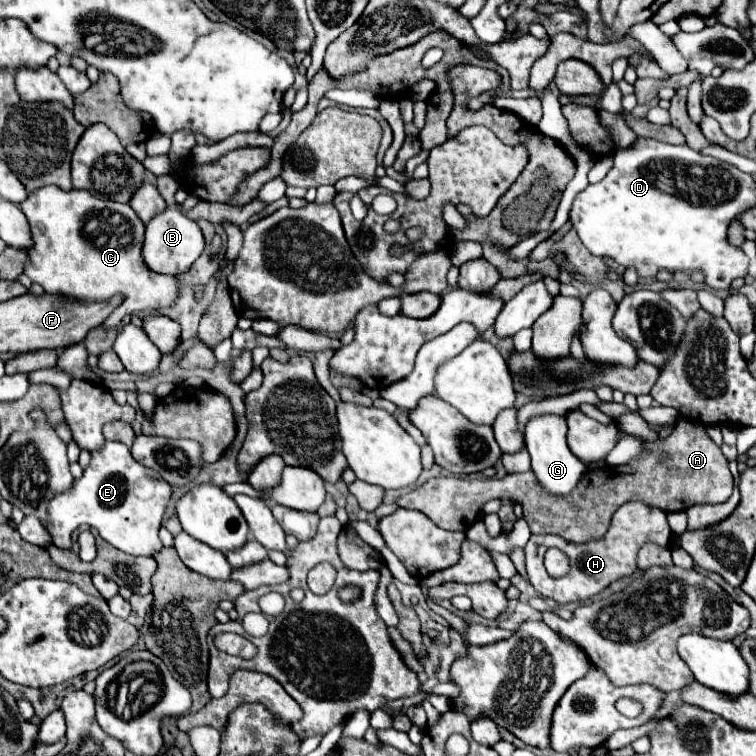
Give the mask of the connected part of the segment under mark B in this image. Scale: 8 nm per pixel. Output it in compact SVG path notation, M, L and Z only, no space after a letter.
M165 208L147 224L145 242L143 242L143 258L145 258L145 264L157 274L187 272L191 264L201 256L203 248L205 248L205 238L199 224L189 220L175 208Z

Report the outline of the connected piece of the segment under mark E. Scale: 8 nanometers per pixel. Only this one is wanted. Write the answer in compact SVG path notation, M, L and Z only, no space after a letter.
M105 442L101 450L91 454L91 462L81 480L75 480L69 492L63 492L49 502L49 532L55 546L69 548L71 532L81 524L89 524L99 530L103 540L121 552L153 558L153 552L163 548L159 528L169 500L171 486L155 470L141 466L125 444Z

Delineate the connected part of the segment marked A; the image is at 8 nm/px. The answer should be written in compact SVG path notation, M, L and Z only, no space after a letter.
M681 418L673 434L659 442L647 442L651 452L665 452L669 458L661 460L655 454L633 458L625 466L603 466L585 472L573 494L557 498L541 490L533 472L507 474L501 480L467 480L467 478L431 478L411 494L397 500L401 508L419 510L429 516L439 528L467 530L483 516L485 502L493 498L511 498L523 506L523 516L531 534L557 534L569 542L589 542L603 538L611 516L619 506L639 500L666 513L684 511L698 504L725 502L733 492L733 476L729 462L721 448L709 438L703 424Z

